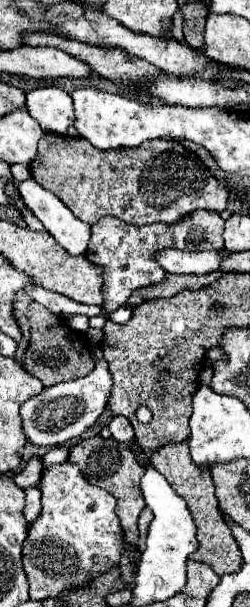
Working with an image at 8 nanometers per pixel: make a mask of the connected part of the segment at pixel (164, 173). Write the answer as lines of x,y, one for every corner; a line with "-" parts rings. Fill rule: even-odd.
46,134
38,144
38,156
30,164
32,176
46,190
56,194
74,216
78,216
86,224
96,224
102,216
116,216
134,226
146,226
156,222
178,222
186,214
194,210
226,210
226,188
208,172
208,168
182,144
174,140
146,140
136,148
118,148
118,150
98,150
90,146
84,138
70,136
54,136

